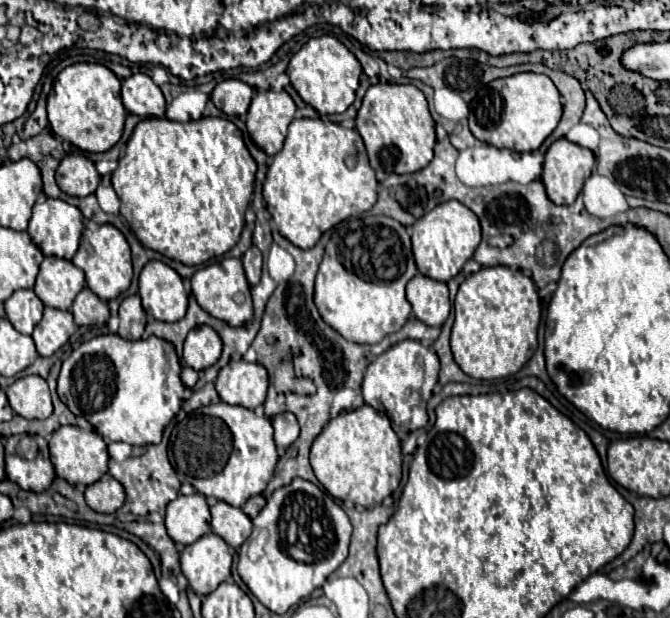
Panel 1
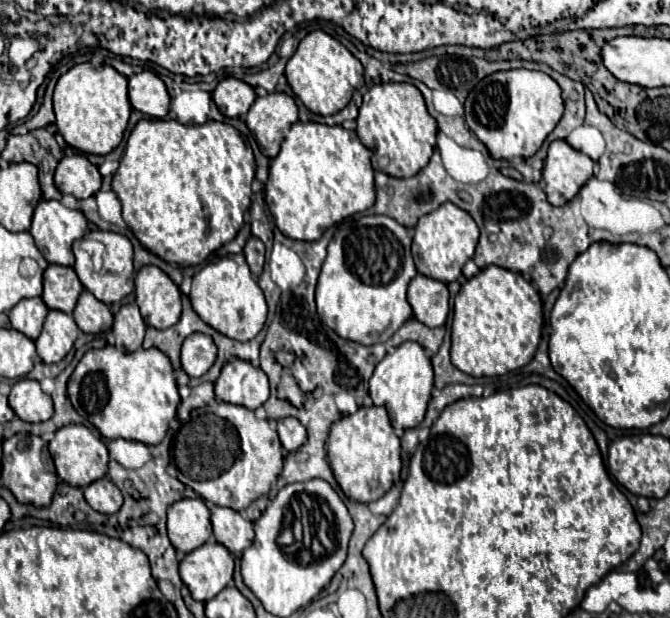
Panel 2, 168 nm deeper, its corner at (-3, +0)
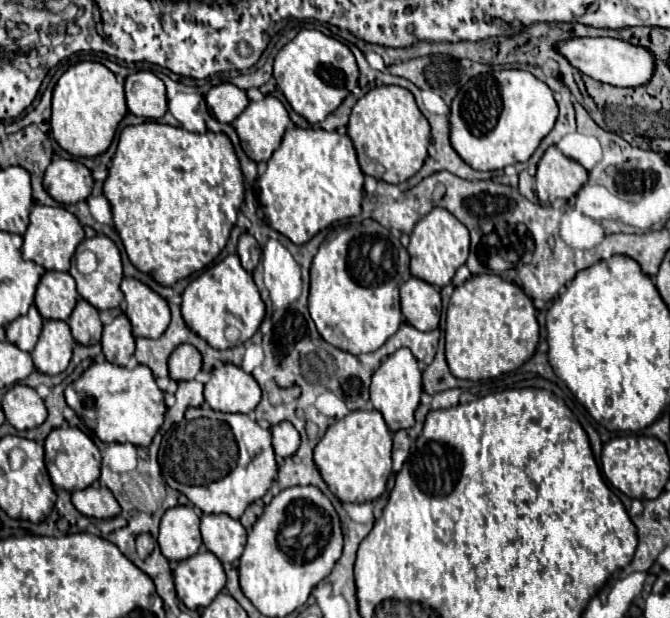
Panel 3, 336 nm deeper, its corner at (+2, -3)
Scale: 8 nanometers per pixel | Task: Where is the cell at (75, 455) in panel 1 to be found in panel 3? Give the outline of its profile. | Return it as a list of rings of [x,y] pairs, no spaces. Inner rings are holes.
[[[56,428],[50,432],[44,444],[46,450],[46,470],[54,486],[64,488],[68,492],[88,488],[100,476],[100,450],[96,444],[78,428]]]

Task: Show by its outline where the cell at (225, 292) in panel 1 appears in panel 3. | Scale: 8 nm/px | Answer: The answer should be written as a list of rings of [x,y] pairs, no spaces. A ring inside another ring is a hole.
[[[230,254],[222,262],[206,268],[182,294],[182,318],[186,320],[186,326],[218,350],[230,348],[230,342],[224,338],[226,326],[236,326],[242,332],[242,342],[246,342],[258,330],[264,314],[266,306],[252,280],[252,274],[242,268],[236,254]]]

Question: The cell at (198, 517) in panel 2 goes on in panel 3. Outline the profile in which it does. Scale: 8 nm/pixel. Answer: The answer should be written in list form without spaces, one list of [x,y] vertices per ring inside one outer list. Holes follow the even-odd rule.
[[[174,506],[160,520],[158,546],[168,560],[186,560],[202,546],[200,516],[190,506]]]

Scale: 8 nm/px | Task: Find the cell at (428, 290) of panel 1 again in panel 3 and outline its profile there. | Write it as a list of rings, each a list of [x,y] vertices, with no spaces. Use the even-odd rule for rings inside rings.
[[[410,278],[400,286],[400,302],[402,302],[402,314],[408,324],[412,324],[418,330],[434,330],[440,322],[440,292],[420,280]]]

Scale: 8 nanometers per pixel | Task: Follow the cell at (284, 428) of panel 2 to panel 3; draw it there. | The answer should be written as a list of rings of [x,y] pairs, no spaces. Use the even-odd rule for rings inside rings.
[[[280,422],[274,428],[270,428],[270,432],[272,432],[272,448],[274,448],[276,456],[286,458],[298,450],[300,434],[290,422]]]

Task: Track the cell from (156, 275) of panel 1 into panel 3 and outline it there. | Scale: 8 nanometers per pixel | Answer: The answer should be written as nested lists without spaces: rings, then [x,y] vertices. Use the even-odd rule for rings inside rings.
[[[124,278],[120,290],[126,298],[126,316],[132,324],[132,334],[138,338],[162,336],[170,324],[166,300],[134,278]]]

